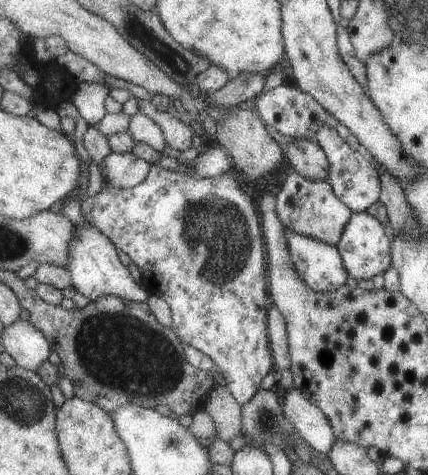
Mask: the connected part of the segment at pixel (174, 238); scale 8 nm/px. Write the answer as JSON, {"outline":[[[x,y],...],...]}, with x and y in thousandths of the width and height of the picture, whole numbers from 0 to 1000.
{"outline":[[[350,347],[341,375],[318,392],[280,396],[264,394],[264,389],[245,389],[241,398],[203,411],[187,427],[192,457],[203,461],[217,478],[227,478],[273,524],[287,528],[301,541],[304,549],[320,562],[329,583],[334,583],[334,592],[353,604],[353,615],[390,638],[402,672],[402,695],[418,718],[446,726],[446,731],[460,735],[474,747],[484,747],[502,764],[507,781],[516,785],[526,800],[526,811],[537,817],[544,840],[551,840],[561,855],[577,848],[596,832],[596,825],[607,819],[610,798],[619,794],[629,779],[640,775],[638,764],[633,764],[636,747],[624,705],[629,625],[621,587],[619,522],[614,501],[607,495],[605,457],[600,457],[600,444],[596,444],[591,429],[586,415],[563,402],[563,394],[558,394],[537,360],[491,375],[458,375],[425,364],[390,360],[371,347]]]}

